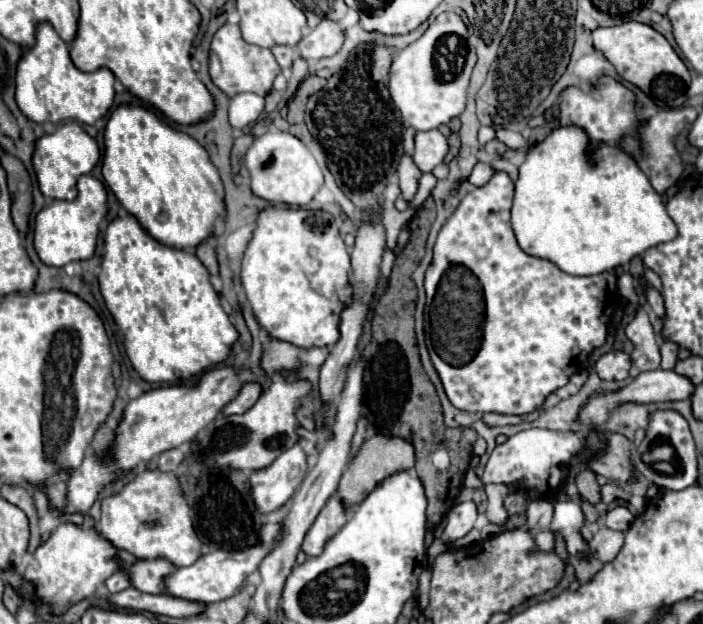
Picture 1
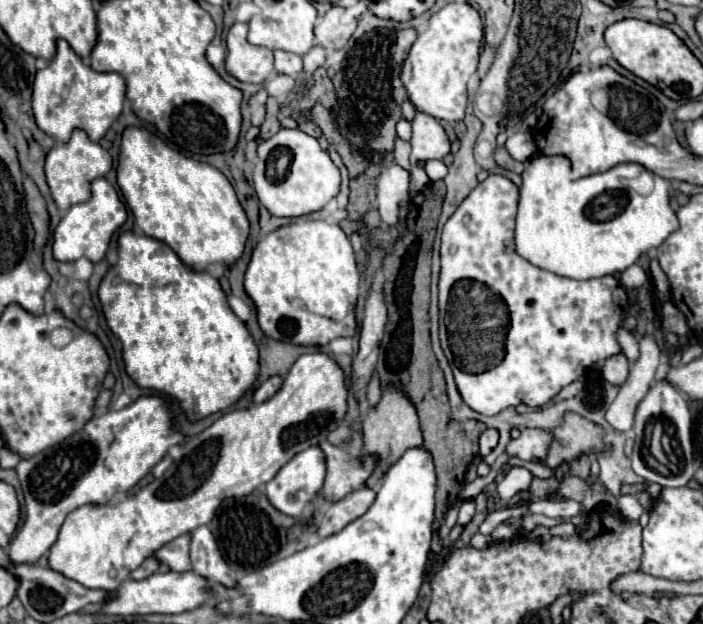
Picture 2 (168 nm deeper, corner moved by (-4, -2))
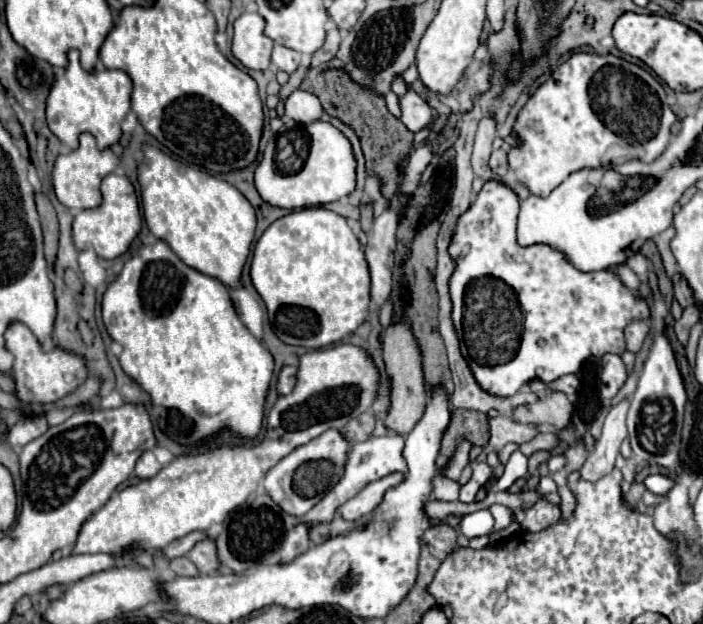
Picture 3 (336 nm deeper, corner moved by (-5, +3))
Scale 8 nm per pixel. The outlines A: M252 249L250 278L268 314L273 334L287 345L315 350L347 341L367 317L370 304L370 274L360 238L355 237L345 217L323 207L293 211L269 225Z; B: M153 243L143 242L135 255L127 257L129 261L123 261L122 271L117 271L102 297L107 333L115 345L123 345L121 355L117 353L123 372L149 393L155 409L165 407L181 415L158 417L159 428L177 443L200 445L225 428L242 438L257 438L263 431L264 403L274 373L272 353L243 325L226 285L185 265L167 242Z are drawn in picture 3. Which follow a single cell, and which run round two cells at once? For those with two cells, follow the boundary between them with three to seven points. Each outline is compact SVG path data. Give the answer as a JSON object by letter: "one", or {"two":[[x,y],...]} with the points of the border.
{"A":"one","B":"one"}

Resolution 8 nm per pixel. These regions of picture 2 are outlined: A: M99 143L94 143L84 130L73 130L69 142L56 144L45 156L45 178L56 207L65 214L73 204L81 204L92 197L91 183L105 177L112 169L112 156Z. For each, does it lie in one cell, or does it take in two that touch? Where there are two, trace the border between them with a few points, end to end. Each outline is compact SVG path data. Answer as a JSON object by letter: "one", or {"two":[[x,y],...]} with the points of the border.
{"A":"one"}

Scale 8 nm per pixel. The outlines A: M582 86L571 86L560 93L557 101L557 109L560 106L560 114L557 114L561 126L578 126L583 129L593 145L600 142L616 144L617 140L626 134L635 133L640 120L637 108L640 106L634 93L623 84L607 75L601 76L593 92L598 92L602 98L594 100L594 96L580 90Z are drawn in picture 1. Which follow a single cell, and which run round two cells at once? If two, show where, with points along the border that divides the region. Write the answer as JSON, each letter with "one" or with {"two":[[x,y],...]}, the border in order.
{"A":"one"}

